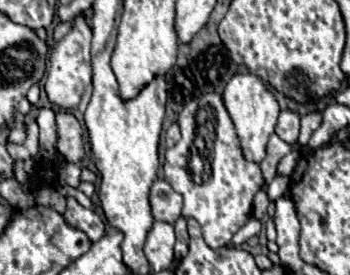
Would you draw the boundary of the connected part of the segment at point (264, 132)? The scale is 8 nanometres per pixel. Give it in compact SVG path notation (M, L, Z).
M236 73L228 81L222 97L224 97L224 105L234 121L234 127L236 127L236 133L240 137L246 157L250 157L250 161L262 161L266 155L268 137L274 133L278 115L280 115L280 105L276 101L274 91L254 73Z

